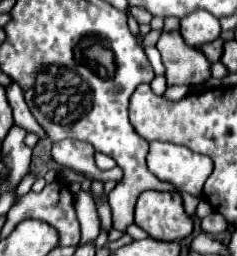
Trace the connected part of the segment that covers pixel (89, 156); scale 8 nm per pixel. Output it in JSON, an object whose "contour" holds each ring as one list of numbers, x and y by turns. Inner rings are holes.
{"contour":[[63,139,59,143,53,143,53,159,63,165,69,167,77,173,87,175,89,179,97,179,97,181,121,181,123,173,121,169,113,169,113,171,101,171,97,169,95,161,93,161,93,147,89,143,79,143,73,139]]}

